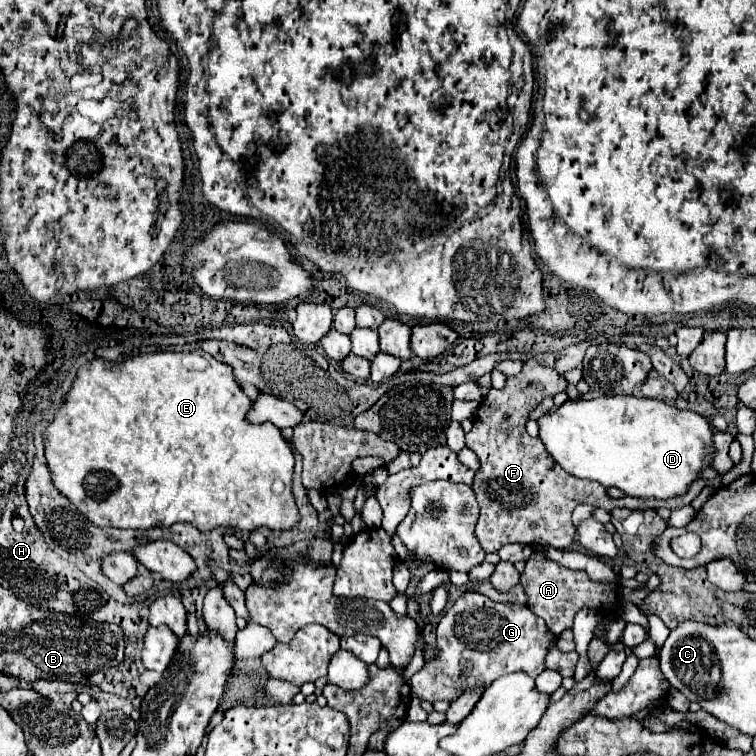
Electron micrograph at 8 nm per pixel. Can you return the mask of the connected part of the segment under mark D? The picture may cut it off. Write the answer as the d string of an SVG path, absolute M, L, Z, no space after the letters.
M635 396L567 400L539 420L539 440L553 460L577 478L615 486L627 496L673 498L685 494L699 472L711 466L711 424L689 410Z

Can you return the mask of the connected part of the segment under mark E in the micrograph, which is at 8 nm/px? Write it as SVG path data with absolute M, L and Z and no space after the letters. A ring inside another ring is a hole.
M197 350L195 354L203 354L207 366L201 368L185 368L183 366L183 352L147 352L123 362L109 362L103 358L95 358L83 364L77 370L71 390L65 394L61 408L57 410L53 422L43 430L43 444L45 444L45 458L51 472L51 480L55 488L65 494L77 510L81 510L95 526L113 526L113 528L155 528L155 526L171 526L177 522L189 522L199 530L213 530L219 526L231 526L243 532L251 532L259 526L267 526L269 530L291 530L299 522L299 512L291 494L291 478L293 478L293 452L283 440L277 426L265 422L263 426L249 424L245 414L251 406L251 400L243 394L233 378L233 370L221 362L217 362L211 354ZM279 480L283 484L281 490L273 490L273 482Z

